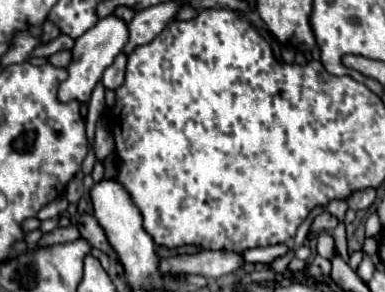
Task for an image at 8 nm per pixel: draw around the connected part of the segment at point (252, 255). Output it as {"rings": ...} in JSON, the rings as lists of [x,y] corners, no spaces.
{"rings":[[[279,244],[279,246],[265,246],[265,248],[253,248],[253,250],[245,250],[243,258],[249,264],[271,264],[275,258],[287,254],[287,244]]]}

